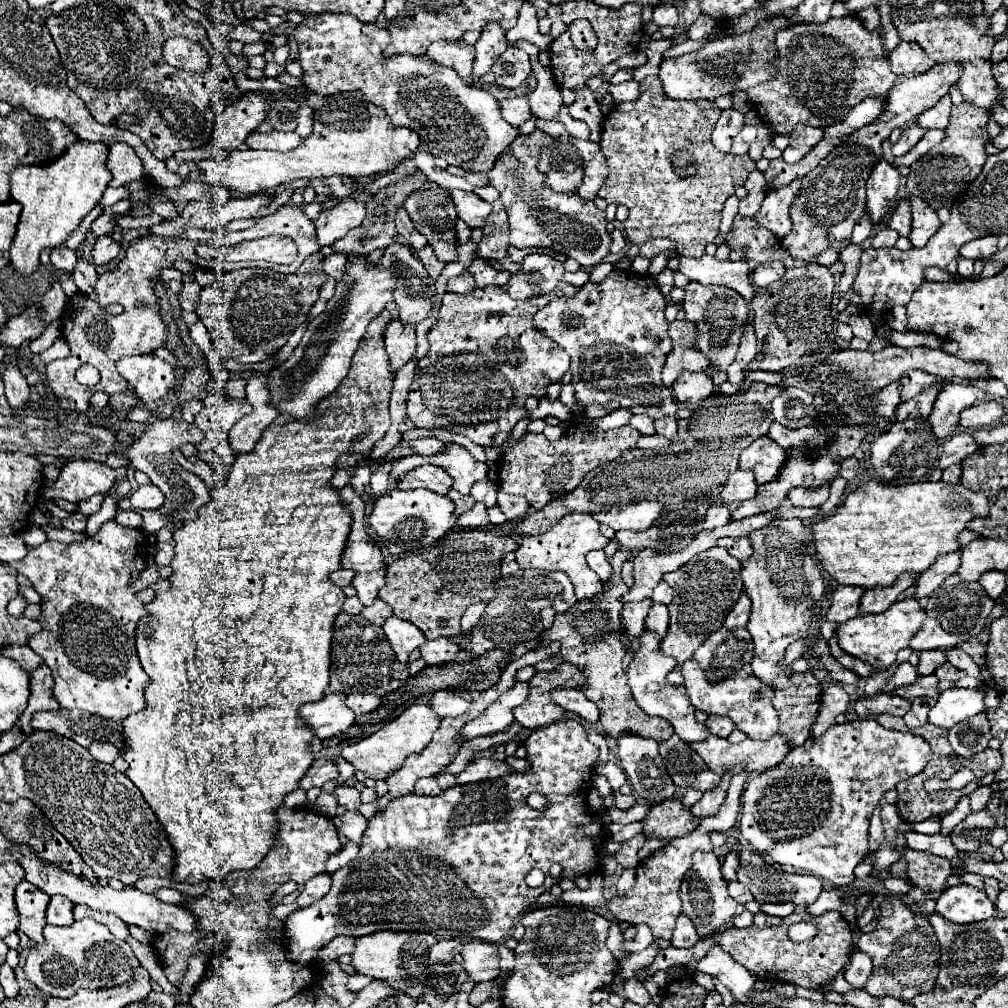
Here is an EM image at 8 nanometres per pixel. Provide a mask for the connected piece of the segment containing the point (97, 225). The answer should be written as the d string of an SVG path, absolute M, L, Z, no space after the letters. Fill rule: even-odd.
M101 214L101 216L93 222L93 238L99 238L99 236L109 234L109 232L115 228L113 218L115 218L115 214Z

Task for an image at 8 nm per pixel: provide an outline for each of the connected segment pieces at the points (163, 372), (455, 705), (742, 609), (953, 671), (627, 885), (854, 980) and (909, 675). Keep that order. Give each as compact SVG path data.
M157 356L121 358L117 362L117 372L145 404L161 400L175 386L173 366Z
M437 690L431 696L431 708L441 716L461 716L467 712L469 702L461 696L457 696L453 690Z
M743 592L741 598L737 600L737 604L733 606L733 610L729 612L729 616L725 618L725 628L733 630L737 626L747 626L749 622L749 612L751 612L751 600L749 596Z
M943 664L941 668L937 668L935 670L935 676L939 678L939 680L951 680L951 682L955 682L955 680L959 680L959 678L963 678L965 674L961 672L961 670L957 670L955 666L951 666L951 664Z
M623 870L623 874L621 874L619 880L617 880L617 892L619 892L619 894L625 894L627 890L633 888L633 882L635 882L633 870Z
M857 952L851 968L845 973L845 980L853 986L853 988L864 988L869 976L871 976L871 960L865 952Z
M903 662L903 664L895 670L895 674L891 676L891 680L887 680L885 686L883 686L877 694L881 694L881 692L893 692L893 688L901 688L901 686L905 686L905 684L913 684L915 678L917 678L917 668L913 668L909 662Z

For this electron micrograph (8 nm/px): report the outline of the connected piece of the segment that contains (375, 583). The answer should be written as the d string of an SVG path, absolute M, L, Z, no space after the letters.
M377 570L377 572L361 572L353 578L353 588L357 590L357 598L361 600L363 606L373 604L373 600L377 598L377 592L385 586L385 570Z

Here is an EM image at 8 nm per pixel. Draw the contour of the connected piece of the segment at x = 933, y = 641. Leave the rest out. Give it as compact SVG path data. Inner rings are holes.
M957 574L949 576L937 588L937 592L933 592L929 596L927 606L925 606L925 612L927 612L925 624L921 626L921 632L917 632L913 636L911 648L915 652L933 650L933 648L955 648L961 642L967 642L967 640L975 638L977 634L983 632L993 606L995 606L995 600L989 598L989 594L981 588L979 582L965 584L965 580L961 580ZM933 616L945 616L945 628L941 626L941 618L933 618Z

